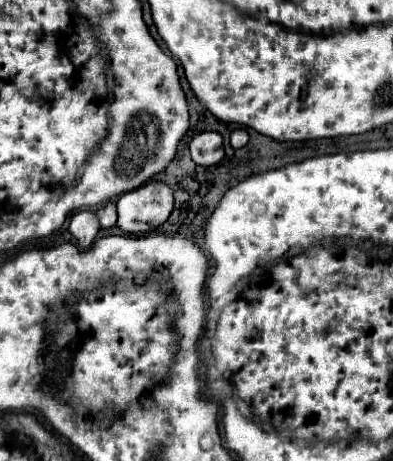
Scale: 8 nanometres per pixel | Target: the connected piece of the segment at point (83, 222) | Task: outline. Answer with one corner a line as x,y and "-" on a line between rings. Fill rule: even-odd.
76,211
70,219
70,233
78,239
78,245
82,249
88,249
94,243
96,233
100,231
98,217
92,211

